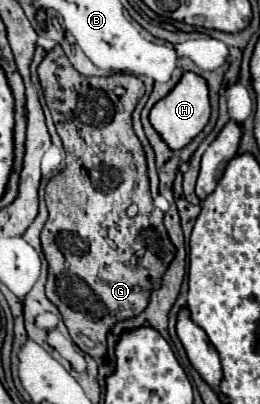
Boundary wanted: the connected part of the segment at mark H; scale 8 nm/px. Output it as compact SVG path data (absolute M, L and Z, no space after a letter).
M185 71L183 77L179 79L179 83L163 99L159 99L159 103L155 103L155 107L151 107L151 111L149 111L151 125L155 127L155 131L159 131L159 137L173 151L189 145L195 139L195 135L199 135L199 131L203 131L209 117L211 117L209 85L201 75L197 75L193 71Z

